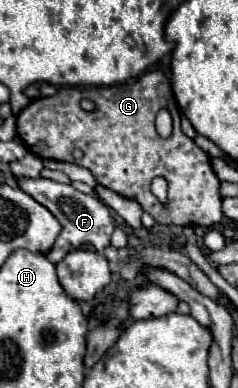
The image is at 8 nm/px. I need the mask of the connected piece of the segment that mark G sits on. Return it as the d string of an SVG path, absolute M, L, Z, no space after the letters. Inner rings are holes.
M160 69L146 71L138 79L132 79L122 85L112 85L112 87L60 87L56 95L52 97L40 97L30 101L18 115L16 115L16 131L18 137L28 145L28 149L42 157L42 159L56 159L56 161L68 161L76 163L80 167L86 167L92 171L96 181L124 197L134 197L146 213L150 213L158 223L166 225L202 225L210 227L222 221L222 195L220 195L220 181L216 173L212 171L210 157L202 153L202 149L194 143L194 139L186 137L180 129L180 113L172 113L174 119L174 131L170 137L160 137L154 127L154 117L160 109L170 107L172 99L172 89L170 81ZM82 99L90 99L96 109L94 111L84 111L80 107ZM72 149L82 149L84 157L74 159ZM162 175L168 181L168 201L160 203L152 193L150 193L150 181Z

